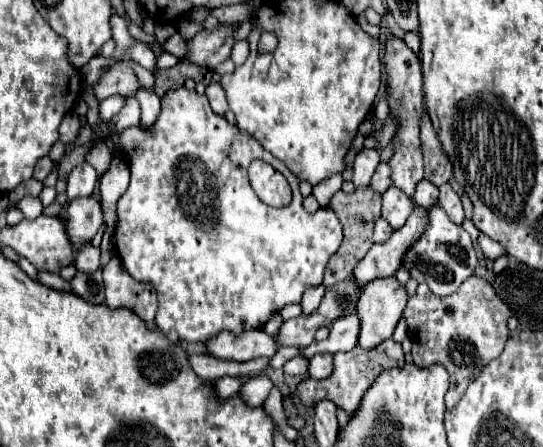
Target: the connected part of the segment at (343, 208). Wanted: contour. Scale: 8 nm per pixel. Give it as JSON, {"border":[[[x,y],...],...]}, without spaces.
{"border":[[[368,186],[366,188],[356,188],[352,194],[346,194],[344,190],[336,192],[328,204],[328,208],[334,210],[334,214],[338,216],[338,220],[342,222],[344,226],[344,242],[342,246],[338,248],[338,252],[332,256],[332,260],[328,262],[326,266],[326,272],[324,272],[324,286],[336,286],[340,284],[342,280],[350,278],[352,276],[352,270],[354,266],[358,264],[358,260],[370,250],[370,246],[374,244],[372,240],[372,224],[380,218],[380,196],[376,192],[372,192]]]}

